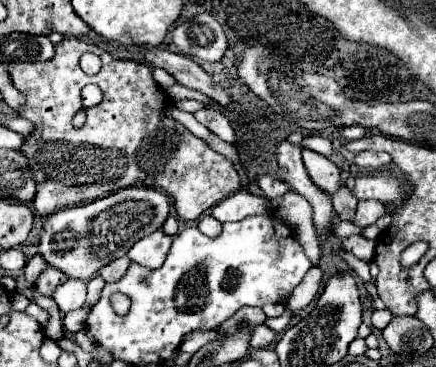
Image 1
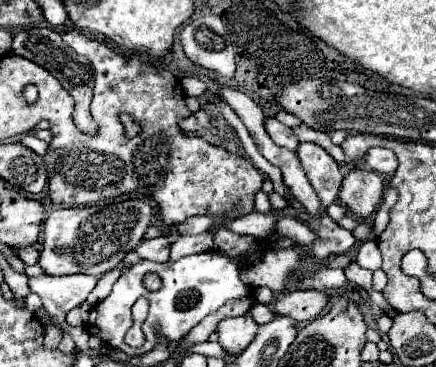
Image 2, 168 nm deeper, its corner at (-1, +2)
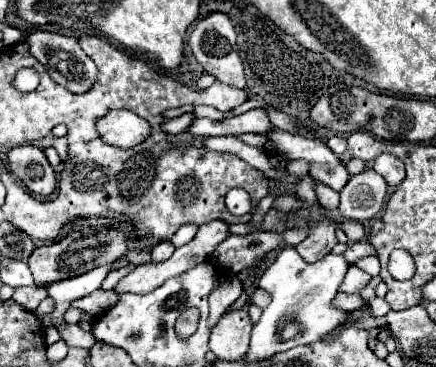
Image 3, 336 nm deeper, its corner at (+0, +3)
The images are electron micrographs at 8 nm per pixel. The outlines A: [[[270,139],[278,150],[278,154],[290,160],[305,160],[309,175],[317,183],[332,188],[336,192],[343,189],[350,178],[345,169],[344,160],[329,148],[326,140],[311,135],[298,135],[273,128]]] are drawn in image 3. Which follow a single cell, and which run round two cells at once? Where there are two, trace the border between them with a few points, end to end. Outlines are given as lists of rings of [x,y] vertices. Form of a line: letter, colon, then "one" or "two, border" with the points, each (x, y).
A: one

